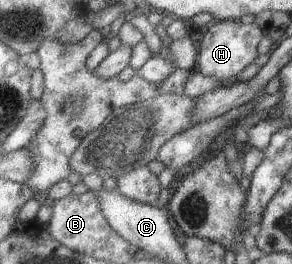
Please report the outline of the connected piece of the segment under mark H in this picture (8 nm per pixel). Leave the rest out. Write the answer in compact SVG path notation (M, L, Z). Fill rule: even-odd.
M213 20L201 33L200 50L194 71L203 75L214 76L223 82L223 86L232 84L232 76L248 66L258 55L256 45L263 37L262 31L255 22L242 23L236 20Z

